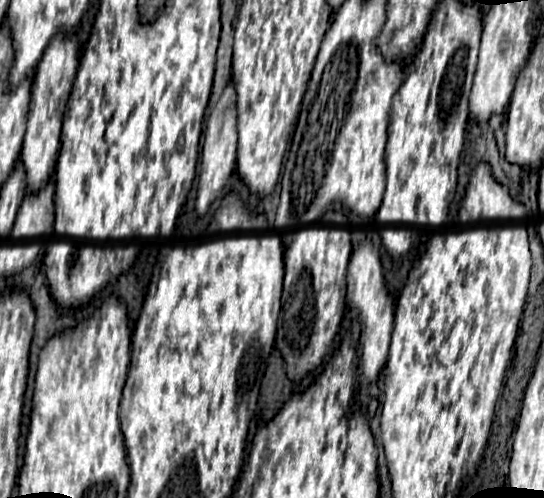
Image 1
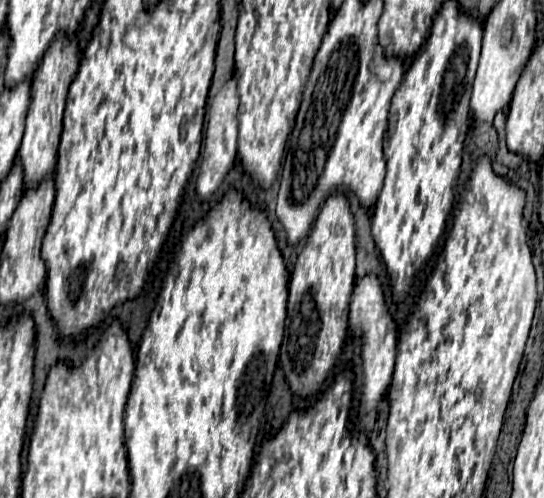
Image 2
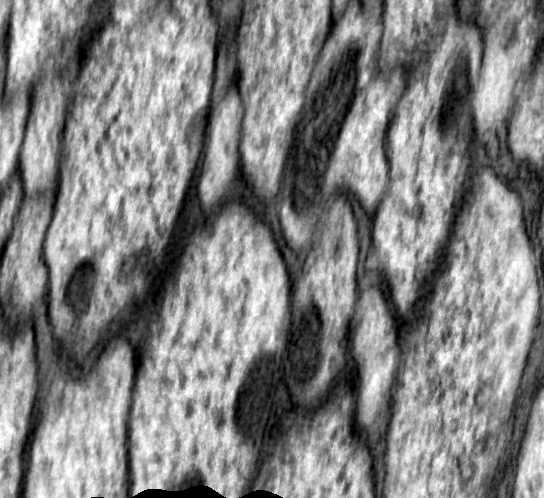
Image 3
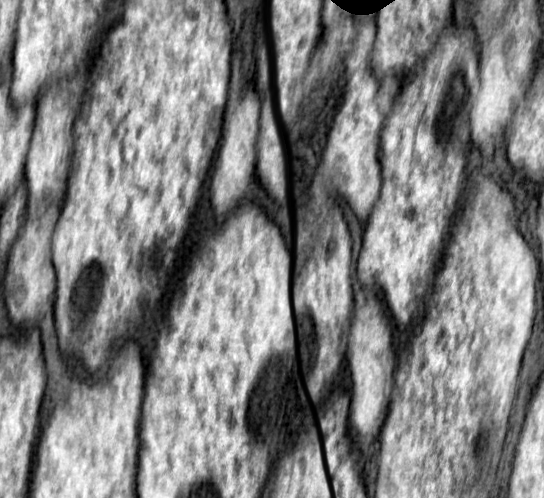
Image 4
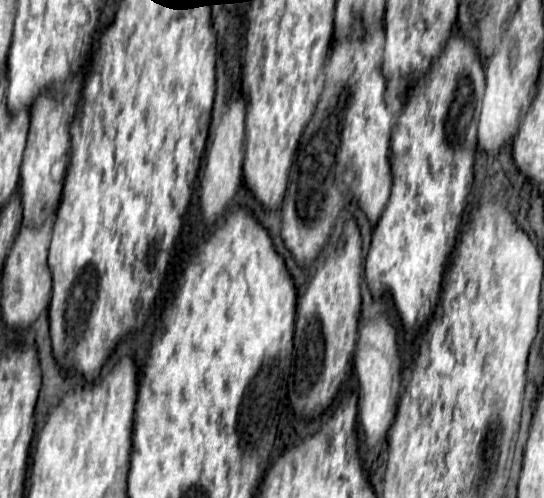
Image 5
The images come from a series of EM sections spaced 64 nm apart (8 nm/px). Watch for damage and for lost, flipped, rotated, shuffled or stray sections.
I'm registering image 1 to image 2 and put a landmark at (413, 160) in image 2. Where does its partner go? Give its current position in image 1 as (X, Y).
(414, 177)

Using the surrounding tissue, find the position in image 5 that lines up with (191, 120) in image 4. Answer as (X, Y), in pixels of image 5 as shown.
(178, 122)

